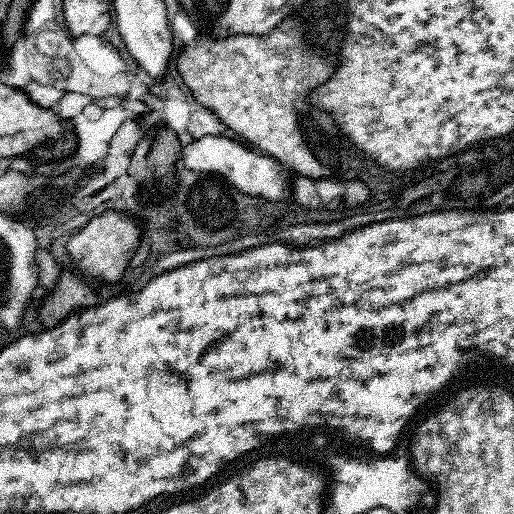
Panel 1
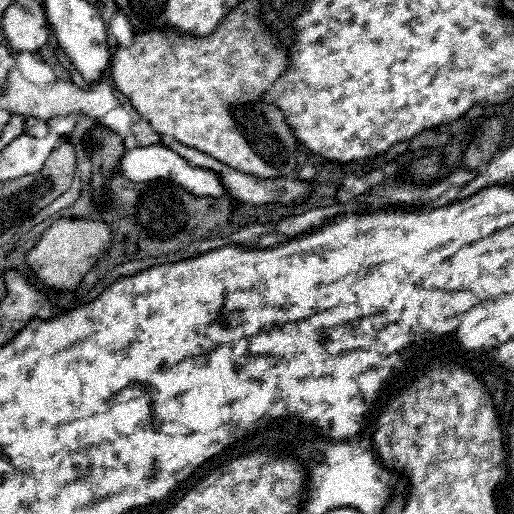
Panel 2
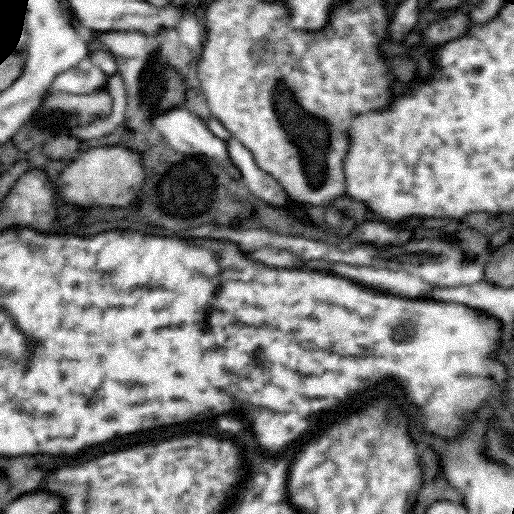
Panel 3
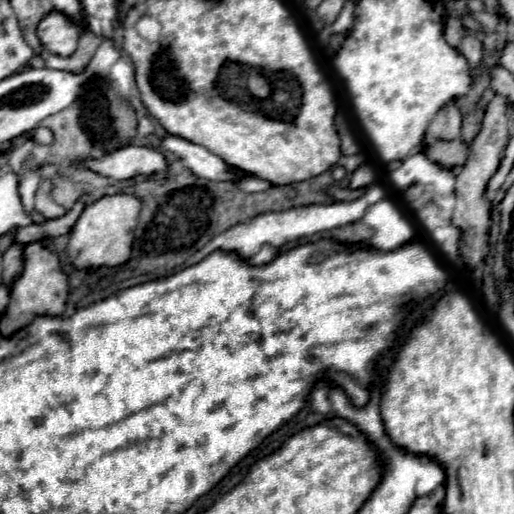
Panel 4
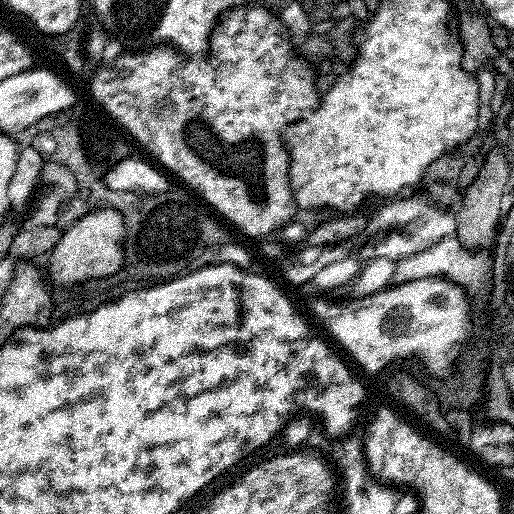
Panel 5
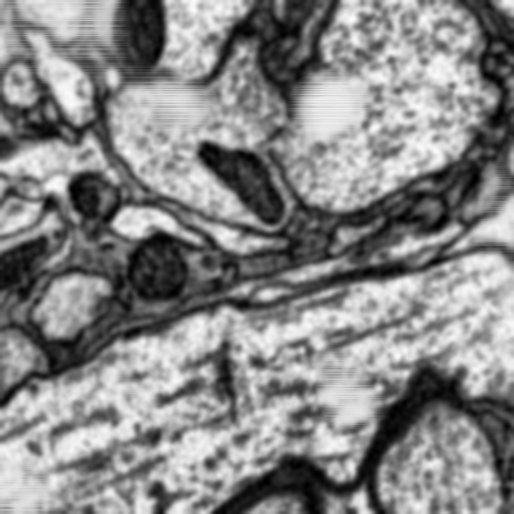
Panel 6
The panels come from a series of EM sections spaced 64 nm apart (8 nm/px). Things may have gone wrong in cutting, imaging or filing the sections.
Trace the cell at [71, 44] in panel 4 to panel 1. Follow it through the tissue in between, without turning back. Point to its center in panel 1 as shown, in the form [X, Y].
[87, 6]

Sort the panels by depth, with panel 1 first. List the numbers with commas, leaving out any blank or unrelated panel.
1, 2, 6, 3, 5, 4

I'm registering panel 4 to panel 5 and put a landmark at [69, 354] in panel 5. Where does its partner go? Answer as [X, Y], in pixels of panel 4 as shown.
[88, 342]

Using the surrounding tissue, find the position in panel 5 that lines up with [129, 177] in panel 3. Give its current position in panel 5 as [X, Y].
[111, 244]

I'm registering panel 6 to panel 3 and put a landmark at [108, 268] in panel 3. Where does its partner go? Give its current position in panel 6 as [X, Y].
[120, 376]

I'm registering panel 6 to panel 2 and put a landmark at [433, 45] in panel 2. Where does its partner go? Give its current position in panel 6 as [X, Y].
[426, 97]

